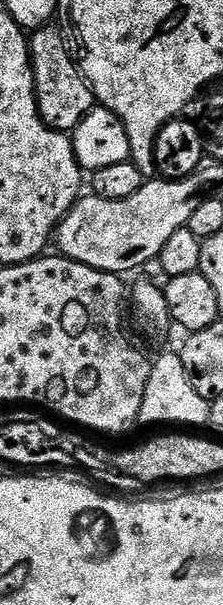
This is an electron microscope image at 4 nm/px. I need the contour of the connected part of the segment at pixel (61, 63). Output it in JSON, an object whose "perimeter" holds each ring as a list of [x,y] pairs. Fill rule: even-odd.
{"perimeter":[[[50,24],[32,31],[29,43],[29,61],[33,63],[33,79],[37,89],[37,107],[45,125],[53,130],[72,132],[95,109],[93,89],[85,81],[74,55],[65,47],[65,38]]]}

